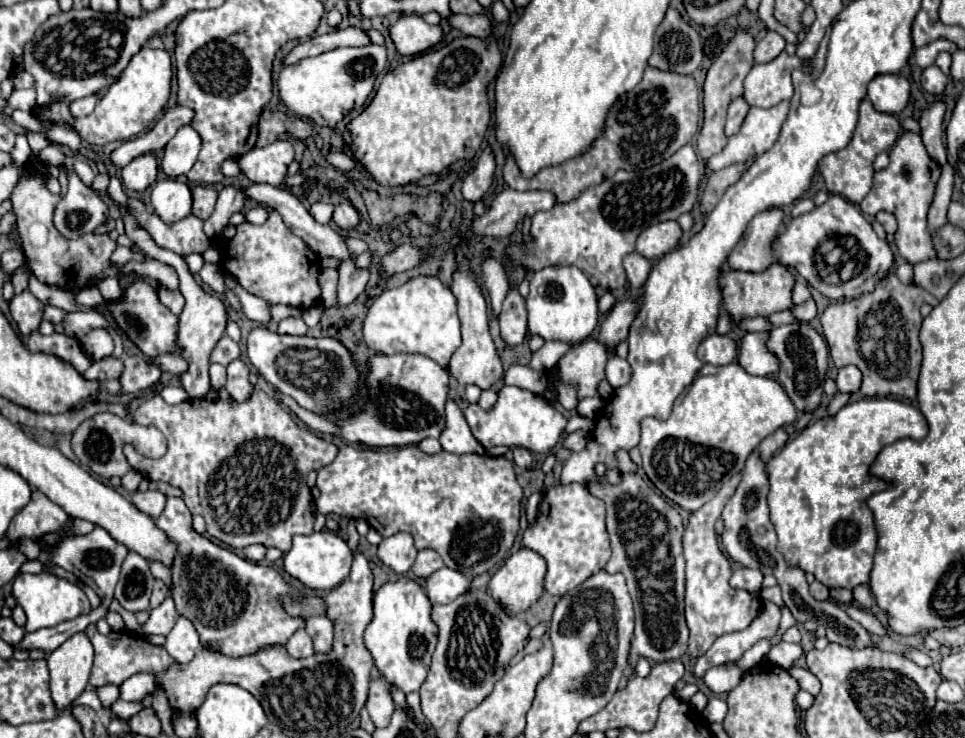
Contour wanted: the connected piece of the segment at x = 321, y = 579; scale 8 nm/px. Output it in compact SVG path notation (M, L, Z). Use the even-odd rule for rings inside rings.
M318 531L312 535L298 535L292 539L292 549L284 553L284 571L298 579L304 587L316 591L330 591L350 573L352 551L346 541L338 537L334 531Z

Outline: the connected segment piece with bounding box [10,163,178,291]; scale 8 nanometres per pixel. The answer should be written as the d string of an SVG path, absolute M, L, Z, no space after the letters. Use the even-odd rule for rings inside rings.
M34 165L30 167L30 175L28 177L20 177L16 189L12 191L12 205L14 205L14 213L18 217L18 235L20 235L20 243L22 243L22 251L26 255L26 267L34 273L34 277L50 287L60 287L64 291L80 291L88 285L98 285L102 279L106 277L122 277L122 275L148 275L152 279L156 279L158 283L166 285L168 289L178 289L178 275L172 267L154 261L154 259L146 259L142 263L138 261L128 261L122 267L112 265L110 257L116 249L116 243L108 237L108 235L96 235L96 233L88 233L84 237L74 239L66 239L58 233L58 229L52 225L52 217L54 217L54 209L60 201L60 195L50 193L44 185L44 167L42 165Z

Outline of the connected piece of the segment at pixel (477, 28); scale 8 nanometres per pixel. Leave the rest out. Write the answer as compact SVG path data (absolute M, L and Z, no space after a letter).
M480 13L480 15L450 15L448 23L454 29L460 29L462 33L472 35L472 37L480 37L480 39L484 39L492 33L492 21L484 13Z

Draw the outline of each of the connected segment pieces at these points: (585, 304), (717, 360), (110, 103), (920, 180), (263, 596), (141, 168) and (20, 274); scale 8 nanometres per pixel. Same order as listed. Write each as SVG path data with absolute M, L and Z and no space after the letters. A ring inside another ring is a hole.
M546 267L532 275L528 307L528 329L542 339L580 343L592 335L598 325L598 299L588 277L578 267Z
M712 333L708 335L700 347L698 347L698 357L702 363L712 363L712 365L728 365L736 357L736 341L730 339L728 335L718 335Z
M142 47L130 59L130 63L124 69L124 73L120 73L120 77L108 87L108 91L102 93L96 109L88 117L74 119L70 115L70 109L68 109L66 101L56 101L56 105L38 107L32 113L40 121L66 123L66 125L74 127L82 141L86 141L90 145L98 145L98 147L102 147L102 145L106 145L110 141L116 141L116 139L136 137L136 135L144 133L150 127L150 123L156 119L156 115L168 103L170 79L172 79L170 65L172 63L170 63L168 51L160 51L160 49L152 49L152 47Z
M902 133L894 143L894 147L890 149L890 165L874 173L872 189L860 203L860 211L864 215L874 217L878 211L890 211L896 215L898 219L896 247L900 257L904 257L912 265L926 259L936 259L932 237L926 225L926 213L932 203L938 177L940 177L940 167L926 153L922 137L918 133Z
M168 497L156 525L178 543L178 553L170 567L174 583L172 599L178 613L194 623L204 647L230 657L242 657L264 647L286 645L292 633L304 627L304 619L290 617L278 601L278 595L298 595L298 591L274 567L242 559L198 535L192 529L192 513L180 497Z
M140 155L122 169L122 185L128 191L148 189L158 175L158 161L154 155Z
M20 267L16 271L16 275L12 277L12 285L14 285L14 293L22 293L26 287L28 287L28 269L26 267Z

